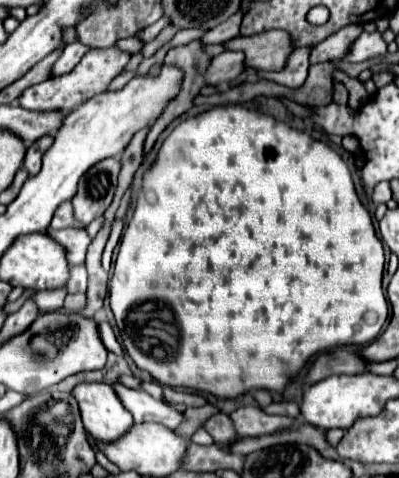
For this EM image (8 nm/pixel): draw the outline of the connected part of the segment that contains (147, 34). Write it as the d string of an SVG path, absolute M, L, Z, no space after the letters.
M161 17L157 23L153 23L151 27L147 27L147 29L143 29L143 31L139 31L135 37L139 39L139 41L143 41L143 43L147 43L147 41L151 41L151 39L155 39L157 35L159 35L159 31L163 29L167 25L167 17Z

